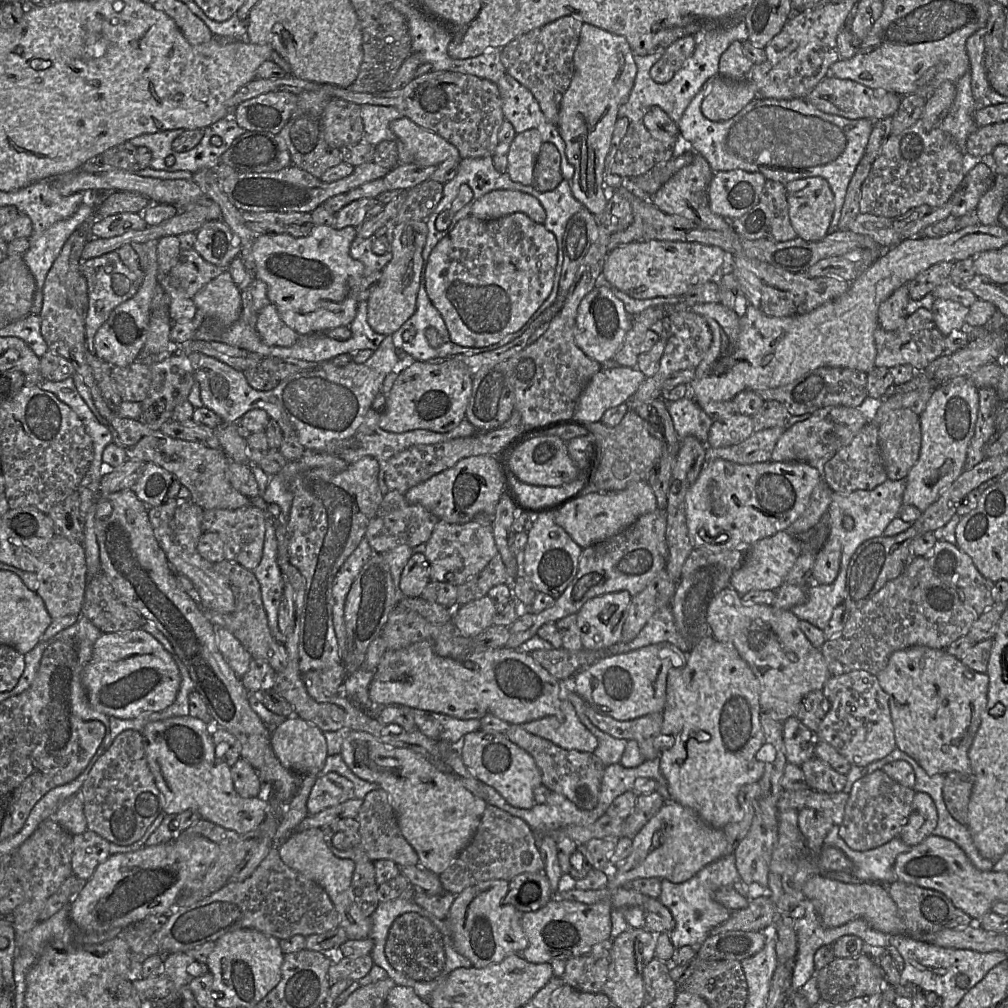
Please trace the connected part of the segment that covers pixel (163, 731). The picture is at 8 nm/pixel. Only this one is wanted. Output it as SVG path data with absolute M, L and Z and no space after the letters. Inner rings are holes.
M190 715L151 722L141 731L148 766L162 795L162 809L165 813L174 815L188 810L196 811L201 818L240 834L255 831L267 816L268 797L262 795L243 798L237 793L231 776L231 767L215 756L212 732L208 724Z

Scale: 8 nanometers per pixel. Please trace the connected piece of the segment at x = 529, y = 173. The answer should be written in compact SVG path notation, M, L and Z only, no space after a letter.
M529 129L515 135L507 158L507 173L510 179L522 185L532 185L534 167L542 139L537 129Z

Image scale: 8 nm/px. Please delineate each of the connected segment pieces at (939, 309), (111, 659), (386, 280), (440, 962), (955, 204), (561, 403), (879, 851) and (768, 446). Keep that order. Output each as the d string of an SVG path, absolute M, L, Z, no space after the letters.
M935 299L931 312L938 330L946 337L953 331L965 329L969 308L951 300Z
M142 626L129 631L102 633L93 645L92 657L83 668L81 680L89 703L96 711L109 717L134 719L173 704L181 675L172 656Z
M423 220L403 222L387 232L393 256L382 269L378 285L367 300L367 322L374 332L391 336L414 314L423 265L422 251L427 234L427 222Z
M406 912L392 923L385 944L385 955L391 966L416 981L437 978L446 963L443 935L433 923L416 912Z
M983 162L976 164L963 177L960 186L952 194L951 215L957 218L975 211L980 198L990 189L995 180L995 173Z
M609 191L604 211L595 218L598 225L595 241L576 273L561 310L536 342L507 360L508 375L514 391L514 409L520 413L525 428L542 428L578 421L573 416L579 397L592 376L602 369L599 362L589 358L575 344L574 325L581 300L593 290L596 279L602 274L611 235L625 230L633 223L630 202L619 191Z
M833 825L823 840L823 846L833 846L842 850L853 862L852 875L860 878L863 883L892 884L897 880L894 864L899 854L908 852L911 846L899 837L867 851L850 848L839 836L839 825Z
M782 426L754 432L745 441L729 447L707 447L705 462L716 459L742 465L769 462L778 439L786 429Z

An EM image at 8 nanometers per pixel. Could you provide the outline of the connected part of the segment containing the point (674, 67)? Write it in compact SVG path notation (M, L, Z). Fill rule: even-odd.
M687 35L670 44L651 67L650 77L660 84L670 81L684 61L692 54L695 45L696 38L693 35Z

